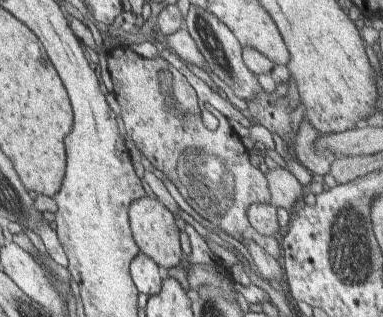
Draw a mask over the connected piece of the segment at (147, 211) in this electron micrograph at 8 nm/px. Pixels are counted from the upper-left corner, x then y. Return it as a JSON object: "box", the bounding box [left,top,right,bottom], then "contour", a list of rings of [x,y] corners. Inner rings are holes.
{"box":[128,195,181,267],"contour":[[[147,195],[137,198],[128,209],[128,218],[135,241],[141,252],[151,256],[158,266],[175,267],[180,265],[181,244],[179,244],[179,227],[174,214],[158,198]]]}

